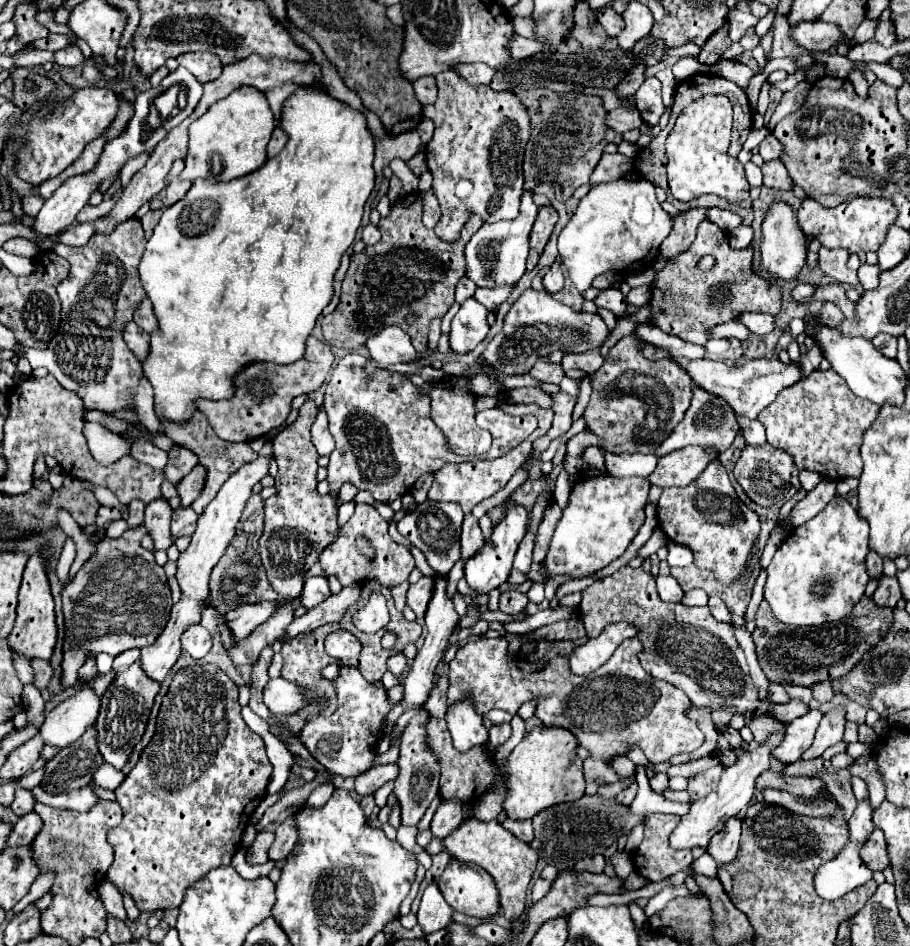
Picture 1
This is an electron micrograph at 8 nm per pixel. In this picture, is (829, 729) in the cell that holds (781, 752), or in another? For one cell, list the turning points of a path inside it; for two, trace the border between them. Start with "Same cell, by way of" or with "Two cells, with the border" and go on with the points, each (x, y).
Two cells, with the border (802, 759), (804, 752), (806, 752), (806, 750), (813, 744), (816, 730), (818, 729), (820, 720), (822, 720), (824, 714)

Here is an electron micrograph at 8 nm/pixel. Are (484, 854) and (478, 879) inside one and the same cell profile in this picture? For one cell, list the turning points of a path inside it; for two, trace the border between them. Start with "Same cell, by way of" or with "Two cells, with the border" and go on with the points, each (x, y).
Two cells, with the border (451, 857), (465, 863), (478, 865), (492, 876), (499, 894), (500, 912)

